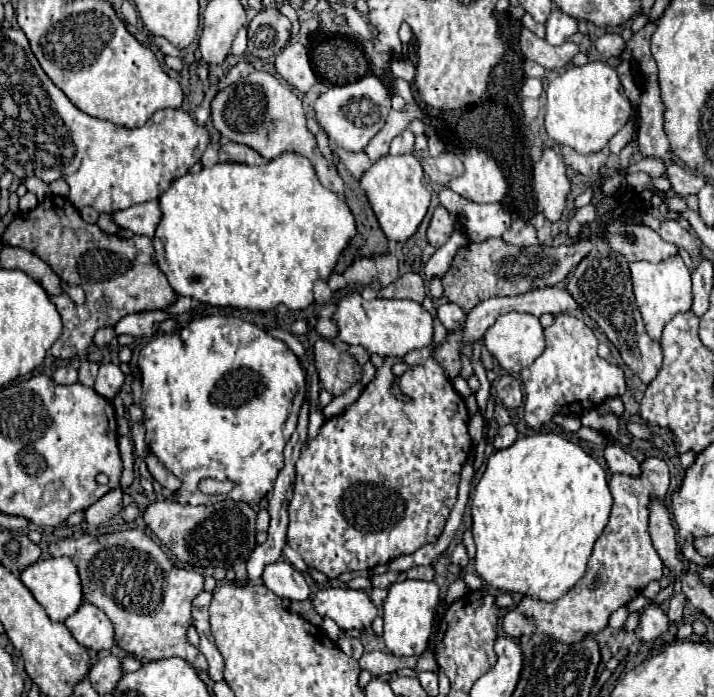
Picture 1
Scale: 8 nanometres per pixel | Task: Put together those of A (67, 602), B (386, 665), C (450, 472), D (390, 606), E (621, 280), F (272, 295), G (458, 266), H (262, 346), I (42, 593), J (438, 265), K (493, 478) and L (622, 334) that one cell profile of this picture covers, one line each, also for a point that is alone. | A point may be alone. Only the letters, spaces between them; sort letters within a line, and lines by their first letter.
A I
B
C
D
E L
F
G
H
J
K

